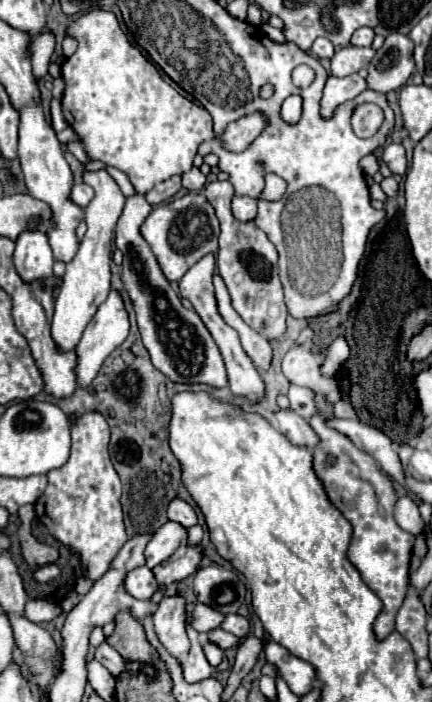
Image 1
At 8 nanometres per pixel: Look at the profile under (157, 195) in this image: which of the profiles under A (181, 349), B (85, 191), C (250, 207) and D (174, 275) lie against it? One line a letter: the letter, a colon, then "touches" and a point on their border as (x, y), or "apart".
A: touches (148, 201)
B: apart
C: apart
D: touches (163, 202)

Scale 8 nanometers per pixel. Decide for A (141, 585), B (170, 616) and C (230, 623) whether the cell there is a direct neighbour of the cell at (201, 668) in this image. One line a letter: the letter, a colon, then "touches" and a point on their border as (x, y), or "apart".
A: apart
B: touches (189, 642)
C: apart

